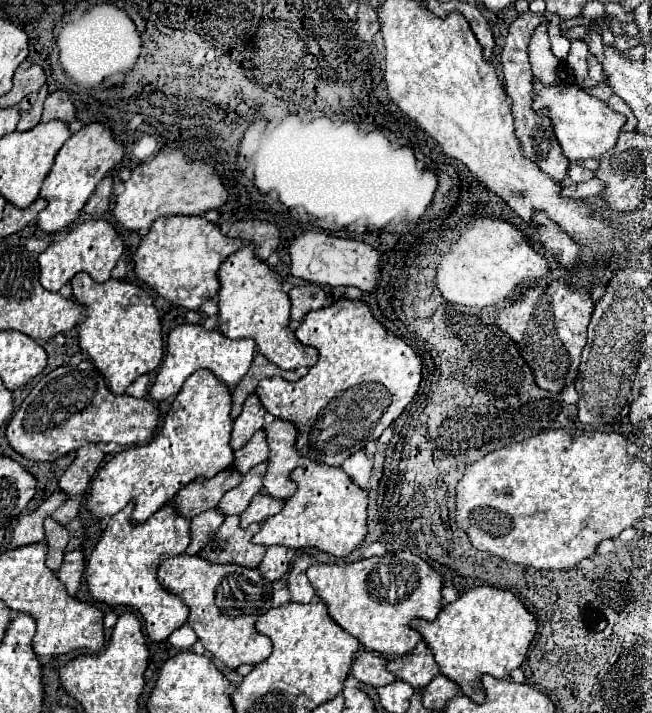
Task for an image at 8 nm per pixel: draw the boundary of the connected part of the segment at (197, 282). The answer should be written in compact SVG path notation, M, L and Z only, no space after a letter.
M162 216L142 238L134 254L134 270L142 282L150 284L172 304L198 310L218 294L218 268L230 254L240 250L242 244L242 240L228 238L218 224L202 216Z

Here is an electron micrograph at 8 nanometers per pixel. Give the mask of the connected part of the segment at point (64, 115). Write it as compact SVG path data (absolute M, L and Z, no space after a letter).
M54 90L48 94L46 102L44 102L44 114L42 114L42 120L48 122L48 120L66 120L66 122L72 122L74 120L74 104L68 96L66 90Z

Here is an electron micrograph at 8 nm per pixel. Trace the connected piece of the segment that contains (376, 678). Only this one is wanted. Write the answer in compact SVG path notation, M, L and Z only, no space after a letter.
M364 652L358 656L358 662L354 660L350 674L354 674L360 682L372 684L372 686L386 686L394 682L394 676L386 672L386 658L376 652Z

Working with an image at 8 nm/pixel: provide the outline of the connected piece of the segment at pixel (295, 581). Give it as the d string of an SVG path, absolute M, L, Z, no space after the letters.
M300 554L292 564L292 570L288 574L288 588L290 588L292 602L312 602L316 598L314 586L306 576L306 568L310 564L312 564L310 554Z

